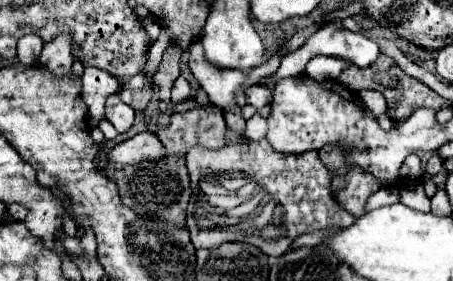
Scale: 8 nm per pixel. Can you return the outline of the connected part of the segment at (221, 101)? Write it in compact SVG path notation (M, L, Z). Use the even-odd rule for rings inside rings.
M196 41L192 43L192 53L188 61L194 77L200 81L202 89L208 93L212 105L226 111L232 103L238 101L238 93L246 87L248 75L238 69L218 69L204 59L202 45Z

